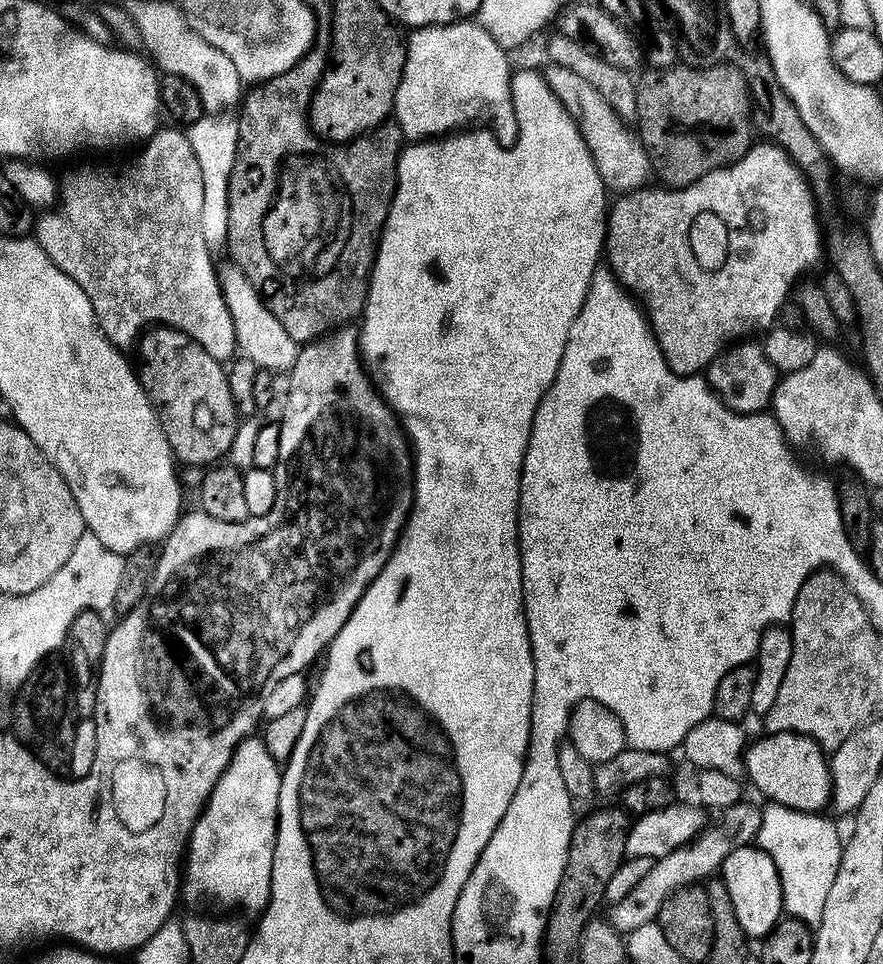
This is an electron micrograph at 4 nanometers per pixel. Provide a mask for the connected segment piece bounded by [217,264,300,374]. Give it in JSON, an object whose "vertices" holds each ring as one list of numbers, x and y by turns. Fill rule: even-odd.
{"vertices":[[233,264,221,265,217,271,220,292,230,311,231,321,234,322,237,351,256,364,259,369,271,372,285,373,297,360,300,346,286,333,278,318,271,314,264,300,246,278,244,271]]}

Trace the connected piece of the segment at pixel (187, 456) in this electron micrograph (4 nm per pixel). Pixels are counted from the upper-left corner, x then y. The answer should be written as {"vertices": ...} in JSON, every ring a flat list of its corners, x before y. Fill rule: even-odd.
{"vertices":[[152,326,139,337,140,364,138,375,140,384,148,393,148,400,156,409,162,430,172,447,172,454,181,465,204,464,212,466,231,448,238,431,238,413,234,398,230,398,230,386,225,365,215,360,198,342,194,342,185,332,167,326]]}

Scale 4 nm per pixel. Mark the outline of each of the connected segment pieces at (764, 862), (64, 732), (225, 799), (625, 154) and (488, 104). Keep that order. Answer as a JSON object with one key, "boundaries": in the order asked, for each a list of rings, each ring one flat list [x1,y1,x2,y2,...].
{"boundaries":[[[737,845,721,868,738,924,747,937,763,938,776,927,783,915,781,884,772,858,755,845]],[[48,658,37,664,20,685,15,693,16,705,12,708,11,731,50,771,64,774,68,772,78,713,70,673,65,661,56,659,60,658]],[[245,738,236,747,226,770,218,778,214,790,208,794,208,801,204,804,204,811,196,820,196,825,192,827,192,833,188,835,186,845,186,863,182,868,182,880,186,887,183,889,183,899,200,900,203,896,209,896,212,900,217,900,220,904,225,904,228,908,241,908,244,912,263,913,272,896,272,867,274,866,274,846,276,845,276,819,278,818,278,794,280,793,280,777,282,775,281,765,274,758,270,758,270,750,266,750,263,739]],[[549,63,547,67,543,69,543,78,558,102,576,121,605,189,612,191,613,188,616,194,643,189,649,183,650,161,633,129,624,125,627,123,612,109,610,102,606,102,590,82,586,82,586,78,574,74,574,70,566,70,566,66]],[[476,22,430,24,407,37,394,119,409,141,440,138,477,122,488,122,484,120,492,120,497,137,508,142,516,139,516,115,512,109,514,68,508,65,509,53,494,42,483,23,472,23]]]}

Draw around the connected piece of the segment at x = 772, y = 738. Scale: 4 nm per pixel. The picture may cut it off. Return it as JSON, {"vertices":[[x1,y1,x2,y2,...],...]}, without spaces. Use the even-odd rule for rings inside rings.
{"vertices":[[774,732,761,735,761,740,754,739,747,745,743,754,743,771,748,780,765,796,765,801,772,801,790,809,805,813,819,813,831,801,831,783,829,761,820,745,808,736,798,735,796,732]]}

